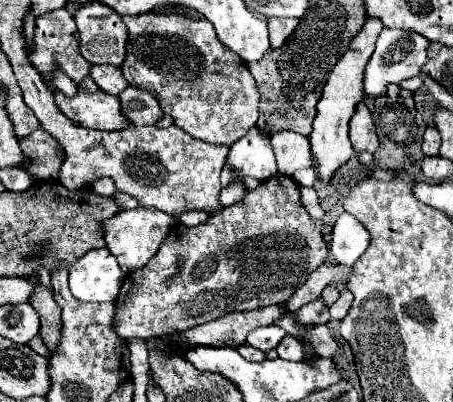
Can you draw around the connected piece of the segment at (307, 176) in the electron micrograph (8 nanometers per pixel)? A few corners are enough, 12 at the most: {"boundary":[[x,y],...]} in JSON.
{"boundary":[[297,170],[293,174],[299,186],[313,186],[313,170]]}

